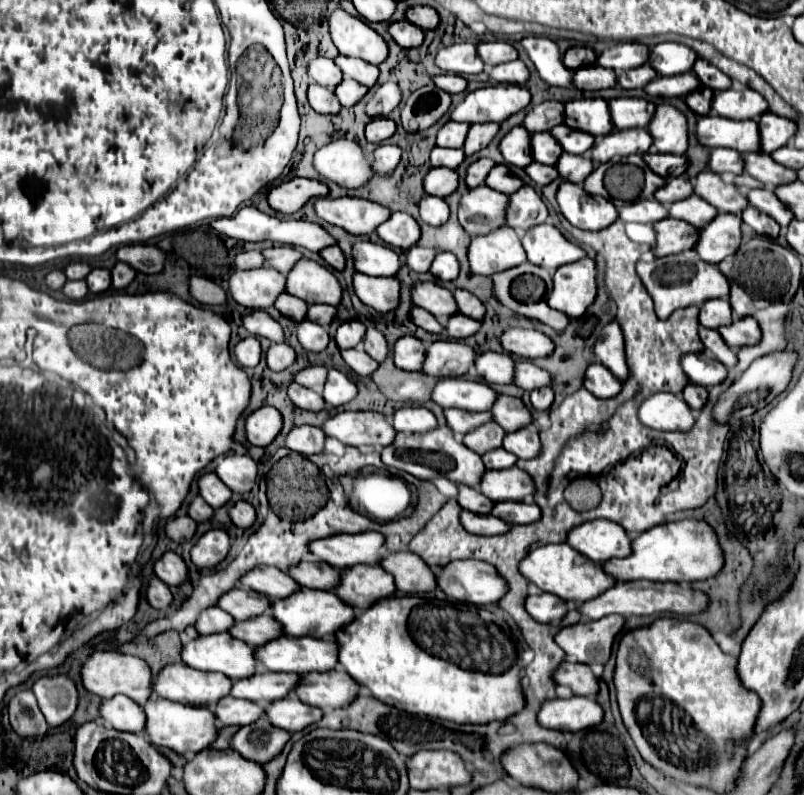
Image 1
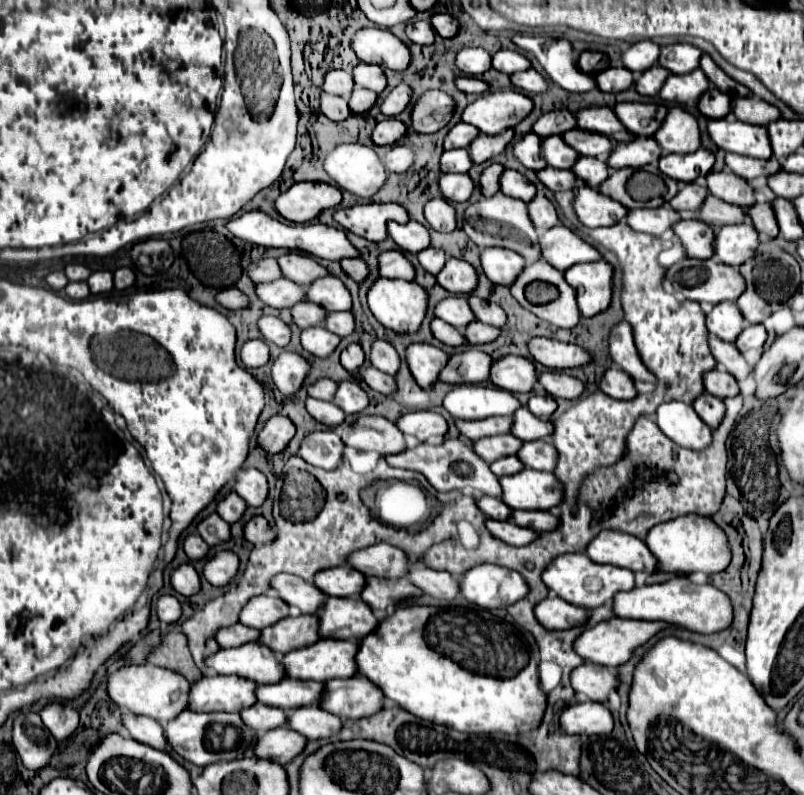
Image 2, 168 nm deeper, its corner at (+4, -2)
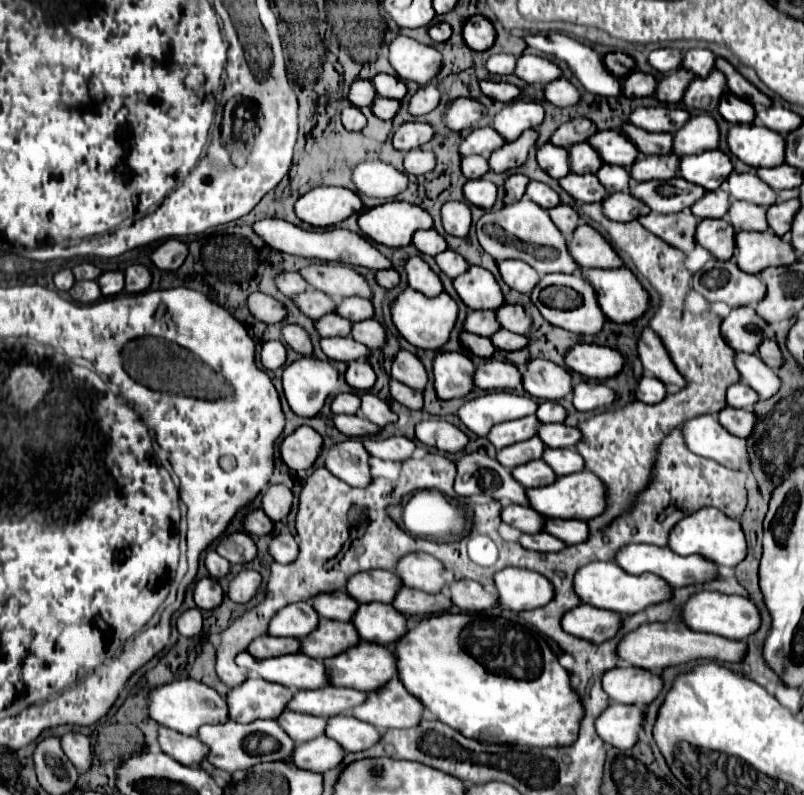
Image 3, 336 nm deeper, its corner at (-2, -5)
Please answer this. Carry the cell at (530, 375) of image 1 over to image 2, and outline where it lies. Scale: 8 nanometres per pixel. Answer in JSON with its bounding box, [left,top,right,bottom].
[537,371,583,399]

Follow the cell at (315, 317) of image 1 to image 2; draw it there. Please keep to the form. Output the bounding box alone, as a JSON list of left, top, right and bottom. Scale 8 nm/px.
[323,311,355,337]

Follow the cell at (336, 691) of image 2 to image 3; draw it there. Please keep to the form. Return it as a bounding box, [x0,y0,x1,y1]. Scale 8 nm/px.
[351,678,423,732]

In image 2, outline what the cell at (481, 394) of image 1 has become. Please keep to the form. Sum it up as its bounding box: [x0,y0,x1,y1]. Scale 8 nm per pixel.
[443,383,521,419]

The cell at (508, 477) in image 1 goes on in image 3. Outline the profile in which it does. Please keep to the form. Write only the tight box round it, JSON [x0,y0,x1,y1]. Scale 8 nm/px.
[527,472,607,520]

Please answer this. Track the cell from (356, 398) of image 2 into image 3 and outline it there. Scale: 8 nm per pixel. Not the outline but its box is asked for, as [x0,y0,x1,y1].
[359,392,397,428]

